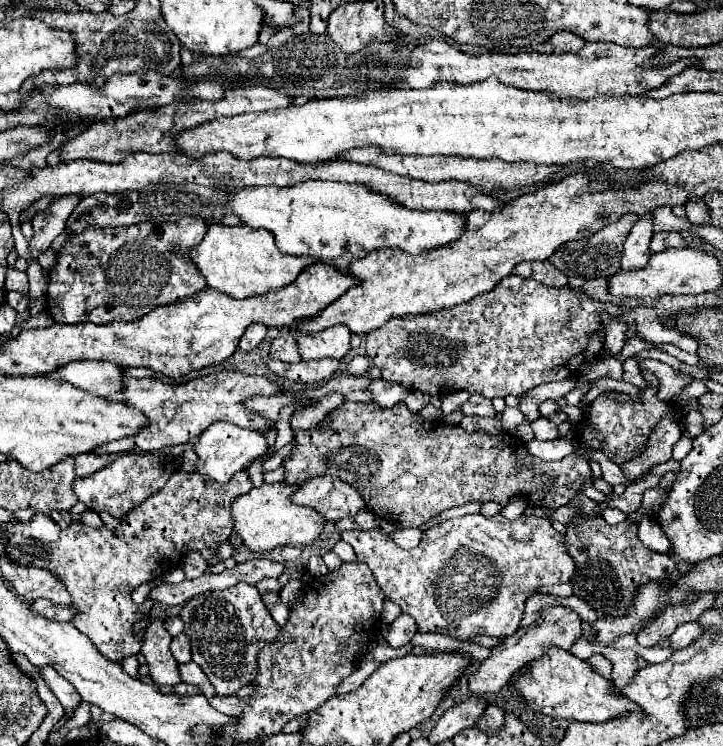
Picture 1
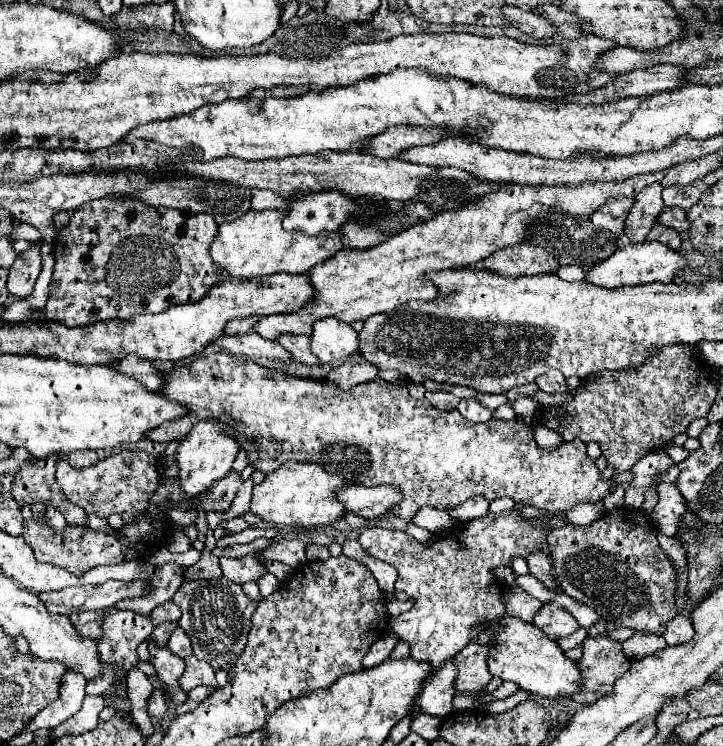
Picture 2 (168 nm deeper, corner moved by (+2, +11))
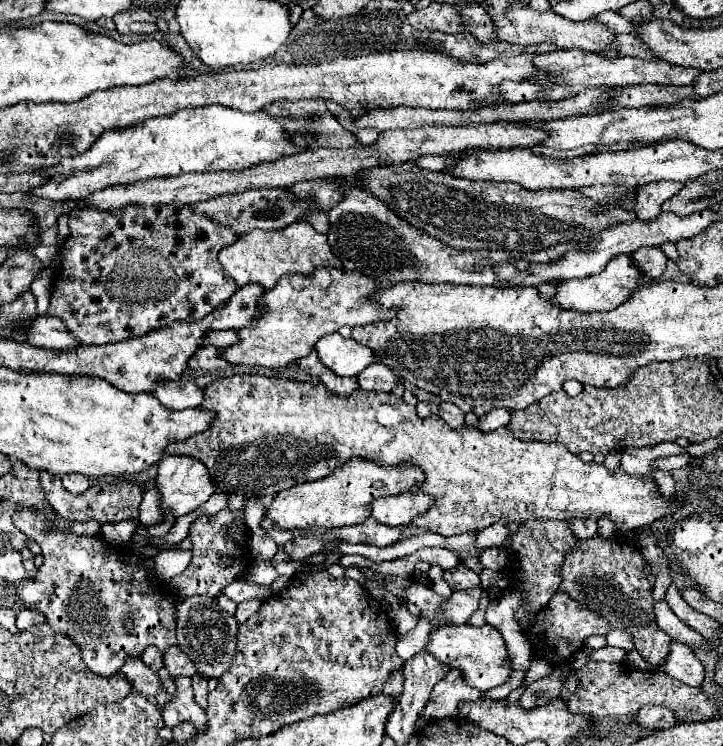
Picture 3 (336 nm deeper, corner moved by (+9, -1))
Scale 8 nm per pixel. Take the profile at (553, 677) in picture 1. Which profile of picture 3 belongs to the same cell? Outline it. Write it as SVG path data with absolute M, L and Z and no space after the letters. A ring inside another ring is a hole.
M462 624L456 628L446 626L446 628L432 630L430 642L426 644L426 650L430 654L434 654L440 662L448 664L450 668L462 670L464 680L482 692L492 690L496 686L502 686L512 676L512 662L508 656L506 642L504 642L500 630L494 626L488 626L488 624L480 626L480 628L474 628L470 624Z

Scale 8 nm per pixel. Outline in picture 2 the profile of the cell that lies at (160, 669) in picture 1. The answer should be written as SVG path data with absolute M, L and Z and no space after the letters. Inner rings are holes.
M149 644L149 652L151 652L151 664L157 670L157 678L161 680L167 698L173 704L183 704L187 700L187 692L179 688L179 678L185 672L185 662L171 650L159 648L155 644Z

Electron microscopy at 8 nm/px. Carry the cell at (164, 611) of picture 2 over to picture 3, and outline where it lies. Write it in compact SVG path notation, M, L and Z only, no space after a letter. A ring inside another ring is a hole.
M16 508L12 516L16 528L24 532L26 536L34 538L44 554L44 564L38 568L34 578L21 581L17 585L18 598L26 608L40 610L48 624L54 628L54 632L68 634L76 640L76 644L82 650L82 660L86 666L96 672L98 676L112 676L118 672L118 668L124 664L124 658L128 656L140 656L146 646L154 644L160 652L176 644L176 616L174 616L174 594L170 586L162 580L158 580L152 572L144 570L144 560L136 556L134 552L126 548L114 548L94 536L76 536L74 532L56 532L52 524L48 524L48 518L42 516L42 512L36 512L36 508ZM126 614L134 614L134 630L124 630L122 618Z

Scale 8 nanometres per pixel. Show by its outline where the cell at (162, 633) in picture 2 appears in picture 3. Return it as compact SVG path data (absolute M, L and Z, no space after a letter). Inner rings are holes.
M148 646L140 658L142 658L142 662L148 664L148 668L152 668L154 672L158 672L158 670L162 668L162 654L160 654L158 648L154 648L154 646Z

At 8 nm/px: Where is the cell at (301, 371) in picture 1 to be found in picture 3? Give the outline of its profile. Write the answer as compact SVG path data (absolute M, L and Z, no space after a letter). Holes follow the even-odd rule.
M202 346L202 348L198 348L198 350L194 352L194 356L190 358L188 366L194 368L194 370L224 370L224 368L230 368L232 364L228 364L228 362L220 356L218 348Z

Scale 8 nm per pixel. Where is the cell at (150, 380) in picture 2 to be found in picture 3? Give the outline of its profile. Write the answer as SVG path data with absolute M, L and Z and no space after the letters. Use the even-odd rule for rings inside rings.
M180 378L178 382L164 380L156 384L152 394L170 410L196 408L202 402L202 390L188 378Z

